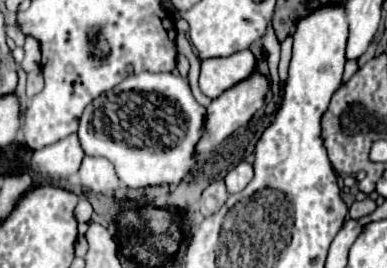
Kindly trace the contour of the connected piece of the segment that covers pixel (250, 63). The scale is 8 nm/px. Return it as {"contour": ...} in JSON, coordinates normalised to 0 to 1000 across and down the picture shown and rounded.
{"contour":[[[641,183],[636,190],[615,190],[605,205],[589,205],[589,213],[527,220],[527,228],[517,228],[517,340],[527,354],[537,354],[543,369],[553,369],[574,340],[584,340],[589,325],[615,310],[615,295],[636,295],[636,280],[646,280],[656,257],[661,257],[661,213]]]}

